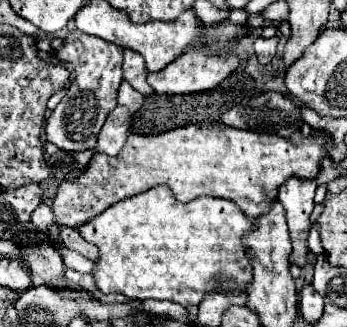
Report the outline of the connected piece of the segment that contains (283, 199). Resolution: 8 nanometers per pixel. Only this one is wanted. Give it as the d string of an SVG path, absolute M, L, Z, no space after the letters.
M289 178L281 188L277 200L285 208L285 218L289 226L289 236L293 250L289 254L289 262L297 264L299 268L307 266L309 246L307 246L307 234L311 228L311 212L313 212L313 198L315 198L315 180L299 180Z

